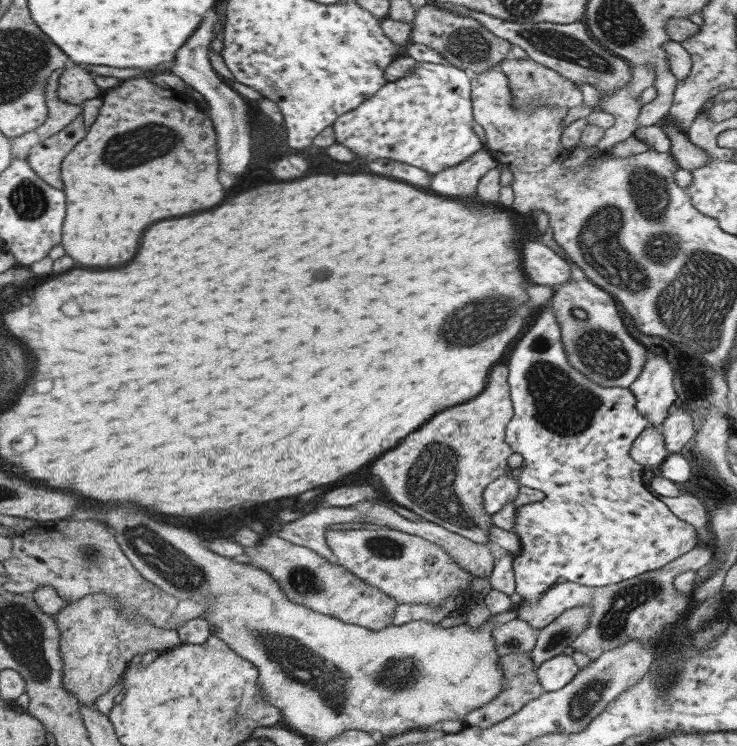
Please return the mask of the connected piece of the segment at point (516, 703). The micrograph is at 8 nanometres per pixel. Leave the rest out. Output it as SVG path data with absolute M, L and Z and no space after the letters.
M530 652L507 654L507 656L499 657L497 664L499 664L499 668L503 672L503 679L501 679L501 686L503 687L501 687L501 691L489 702L482 704L481 707L467 711L464 720L465 726L477 728L478 730L490 728L493 724L505 720L513 712L517 712L524 704L527 704L530 700L535 700L543 693L539 680L537 680L537 667L533 666Z

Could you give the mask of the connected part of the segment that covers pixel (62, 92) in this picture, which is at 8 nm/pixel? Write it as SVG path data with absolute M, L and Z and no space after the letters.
M66 65L59 71L57 83L57 96L63 102L69 104L81 104L84 100L95 98L99 92L99 88L95 86L93 78L87 74L87 70L81 68L71 68Z

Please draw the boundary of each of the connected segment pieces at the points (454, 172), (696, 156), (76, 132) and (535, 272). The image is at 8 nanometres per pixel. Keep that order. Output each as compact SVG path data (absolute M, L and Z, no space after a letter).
M479 149L458 165L447 167L429 178L429 188L443 196L480 200L476 194L477 181L499 163L485 150Z
M665 115L661 120L657 120L655 125L661 127L667 136L669 136L669 150L668 152L674 158L678 169L674 172L674 181L677 186L682 189L687 188L691 184L691 173L689 170L693 168L701 168L701 164L707 164L711 160L711 155L705 153L703 149L695 147L686 134L679 128L675 128Z
M81 113L73 118L65 128L39 141L29 149L26 156L29 168L51 188L63 190L60 177L61 160L73 150L73 146L85 136Z
M525 240L521 241L521 246L522 272L528 278L529 284L549 285L553 288L572 278L568 263L547 245Z

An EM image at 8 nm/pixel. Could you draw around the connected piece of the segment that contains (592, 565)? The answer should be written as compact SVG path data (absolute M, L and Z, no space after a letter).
M540 306L533 324L529 325L527 331L521 335L521 338L517 340L515 348L511 354L509 354L509 372L507 378L507 385L509 388L509 400L512 404L512 411L509 422L504 430L505 443L511 447L513 452L517 452L522 456L522 463L517 477L511 477L509 471L504 475L495 478L493 482L490 482L484 489L482 494L483 508L487 514L491 514L493 510L498 510L507 500L514 500L519 492L519 486L527 486L533 490L540 490L543 492L543 498L540 501L524 504L518 506L515 509L515 526L514 533L519 537L519 547L521 552L517 556L512 557L511 568L513 571L515 592L519 594L523 601L531 604L535 603L537 599L541 599L541 595L551 587L551 585L557 582L557 578L563 578L570 583L577 583L581 586L586 587L602 587L608 584L615 584L634 576L640 575L641 573L661 568L661 566L675 560L677 557L685 554L685 552L691 550L691 548L697 546L698 536L695 534L694 529L679 520L666 506L664 502L661 502L658 498L654 497L644 486L644 482L641 480L643 467L637 464L629 456L629 448L633 440L637 438L637 435L649 424L647 419L637 412L634 407L635 397L628 388L618 387L601 387L600 385L594 384L591 380L588 380L585 375L581 374L577 369L574 369L569 365L567 357L565 357L565 351L563 351L563 345L561 345L561 339L559 336L559 327L557 327L554 315Z

